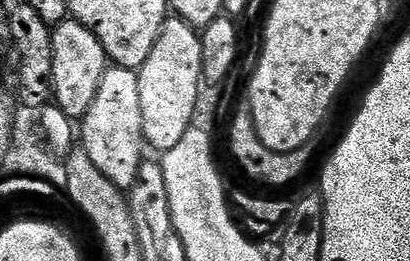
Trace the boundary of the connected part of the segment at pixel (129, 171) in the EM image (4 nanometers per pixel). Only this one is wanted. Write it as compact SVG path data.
M111 66L106 70L99 94L95 94L95 102L91 102L91 110L87 110L80 121L79 136L85 139L83 146L87 154L91 154L91 162L111 178L115 187L129 190L133 183L138 183L147 141L141 78L134 69Z

